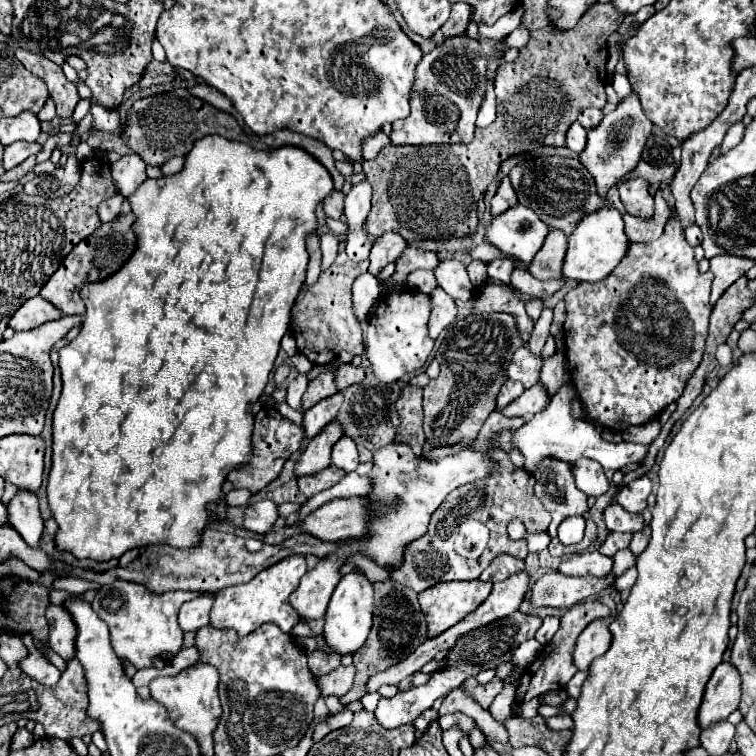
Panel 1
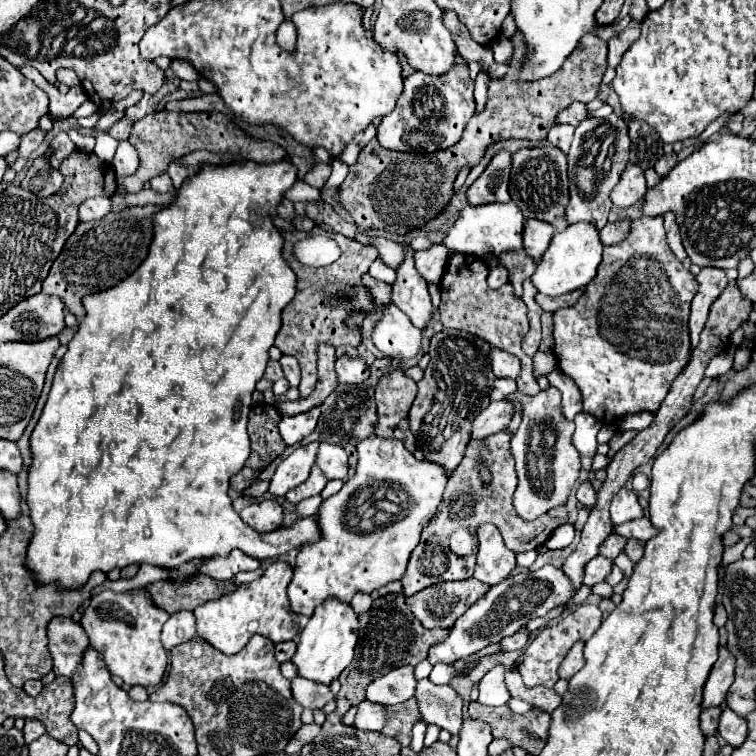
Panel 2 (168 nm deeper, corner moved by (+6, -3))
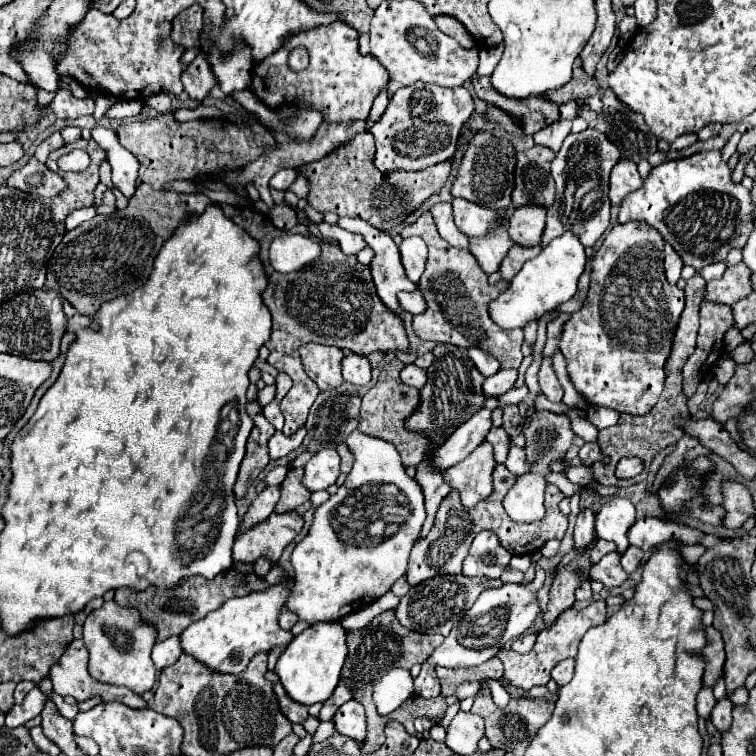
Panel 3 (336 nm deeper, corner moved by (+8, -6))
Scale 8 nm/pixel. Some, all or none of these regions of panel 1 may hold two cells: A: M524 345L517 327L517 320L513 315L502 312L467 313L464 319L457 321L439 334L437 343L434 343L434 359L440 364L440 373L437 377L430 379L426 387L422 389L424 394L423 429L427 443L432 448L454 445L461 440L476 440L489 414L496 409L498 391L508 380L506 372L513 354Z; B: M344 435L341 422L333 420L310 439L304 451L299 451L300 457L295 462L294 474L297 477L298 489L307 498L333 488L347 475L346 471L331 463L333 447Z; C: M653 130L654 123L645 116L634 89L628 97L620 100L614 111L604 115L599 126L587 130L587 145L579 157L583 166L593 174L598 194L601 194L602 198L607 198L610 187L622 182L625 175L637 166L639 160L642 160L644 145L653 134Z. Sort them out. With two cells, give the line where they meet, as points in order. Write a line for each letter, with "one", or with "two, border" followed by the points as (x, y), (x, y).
A: one
B: two, border (332, 464), (316, 472), (302, 474), (297, 478)
C: one

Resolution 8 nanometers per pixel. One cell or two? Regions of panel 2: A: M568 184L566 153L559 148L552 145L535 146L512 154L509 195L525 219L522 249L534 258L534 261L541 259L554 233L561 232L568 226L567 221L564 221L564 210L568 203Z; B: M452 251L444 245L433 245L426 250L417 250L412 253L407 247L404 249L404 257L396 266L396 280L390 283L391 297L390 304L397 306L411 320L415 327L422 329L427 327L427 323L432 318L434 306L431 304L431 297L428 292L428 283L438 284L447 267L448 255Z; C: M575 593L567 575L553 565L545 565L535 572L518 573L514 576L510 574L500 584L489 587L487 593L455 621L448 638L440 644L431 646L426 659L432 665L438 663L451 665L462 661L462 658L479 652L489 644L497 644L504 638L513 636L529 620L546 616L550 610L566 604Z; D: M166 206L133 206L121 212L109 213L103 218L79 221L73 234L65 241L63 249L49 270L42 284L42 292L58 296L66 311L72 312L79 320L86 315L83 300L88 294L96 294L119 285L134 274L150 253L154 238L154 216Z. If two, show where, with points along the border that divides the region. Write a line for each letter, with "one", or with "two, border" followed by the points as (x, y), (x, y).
A: two, border (525, 219), (534, 217), (546, 221), (555, 231)
B: two, border (413, 253), (413, 264), (416, 272), (427, 283)
C: one
D: one

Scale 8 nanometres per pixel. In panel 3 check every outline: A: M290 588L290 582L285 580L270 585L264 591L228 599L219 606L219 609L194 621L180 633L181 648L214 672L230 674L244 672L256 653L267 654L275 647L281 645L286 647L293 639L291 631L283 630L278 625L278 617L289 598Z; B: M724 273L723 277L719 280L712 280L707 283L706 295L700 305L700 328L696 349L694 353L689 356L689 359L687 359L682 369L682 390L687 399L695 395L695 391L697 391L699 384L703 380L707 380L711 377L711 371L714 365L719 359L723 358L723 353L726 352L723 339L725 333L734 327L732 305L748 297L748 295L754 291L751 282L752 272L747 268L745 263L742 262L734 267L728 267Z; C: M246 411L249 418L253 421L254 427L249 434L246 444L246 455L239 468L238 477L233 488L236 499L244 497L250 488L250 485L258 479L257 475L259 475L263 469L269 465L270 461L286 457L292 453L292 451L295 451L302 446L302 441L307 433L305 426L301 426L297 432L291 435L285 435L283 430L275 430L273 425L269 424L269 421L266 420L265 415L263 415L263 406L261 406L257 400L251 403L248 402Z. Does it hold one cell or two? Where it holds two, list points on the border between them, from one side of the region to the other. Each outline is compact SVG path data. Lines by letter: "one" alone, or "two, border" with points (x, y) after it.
A: one
B: two, border (704, 300), (710, 299), (717, 303), (729, 304), (731, 306)
C: two, border (275, 430), (267, 444), (268, 455), (272, 459)

